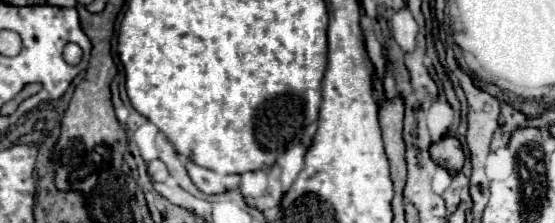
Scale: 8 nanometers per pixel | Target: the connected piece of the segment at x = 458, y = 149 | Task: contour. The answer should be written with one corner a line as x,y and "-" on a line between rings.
442,136
438,142
432,142
430,146
430,156
434,162
444,166
446,170
460,170
464,164
464,152
462,144
454,136

